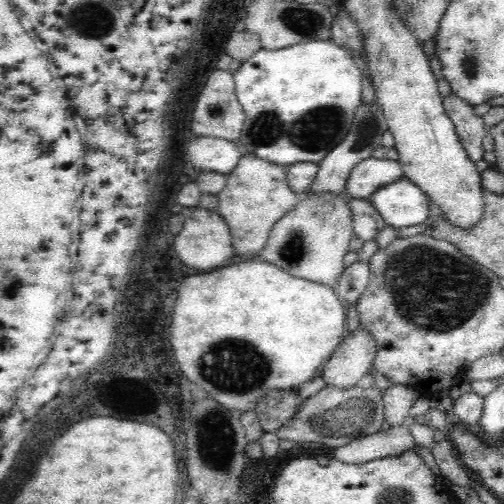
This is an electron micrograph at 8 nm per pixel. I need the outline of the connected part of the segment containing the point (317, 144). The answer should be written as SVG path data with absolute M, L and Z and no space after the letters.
M308 40L280 50L258 49L233 74L236 98L244 109L240 144L248 154L274 164L319 163L349 133L354 113L363 103L362 73L350 52L328 40Z

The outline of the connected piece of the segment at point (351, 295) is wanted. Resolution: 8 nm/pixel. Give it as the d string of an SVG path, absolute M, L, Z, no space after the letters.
M359 260L344 267L334 291L336 294L347 302L347 304L356 303L368 288L370 282L369 264Z

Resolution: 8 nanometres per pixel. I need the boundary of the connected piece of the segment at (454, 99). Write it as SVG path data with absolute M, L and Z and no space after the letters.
M454 92L444 97L443 103L446 115L454 123L460 144L464 145L468 157L473 161L482 160L485 153L482 142L487 133L483 117L476 115L474 107L466 104Z

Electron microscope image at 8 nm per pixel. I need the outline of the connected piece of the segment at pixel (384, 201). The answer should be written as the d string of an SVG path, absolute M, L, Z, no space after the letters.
M406 177L376 188L369 199L385 224L397 230L427 222L431 216L431 198Z

